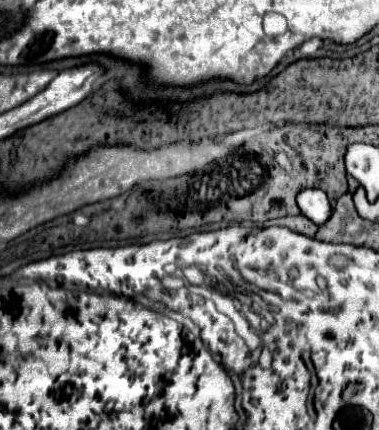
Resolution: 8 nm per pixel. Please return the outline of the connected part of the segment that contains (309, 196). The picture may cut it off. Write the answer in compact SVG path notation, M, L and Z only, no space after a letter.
M319 188L301 190L297 194L297 206L315 224L323 224L331 216L331 204L327 200L327 194L323 190L319 190Z

